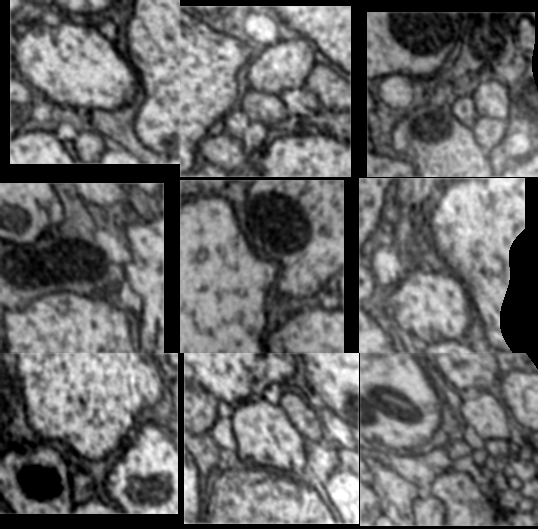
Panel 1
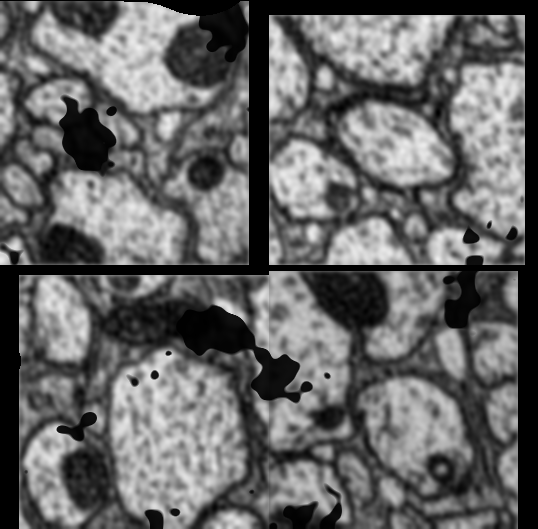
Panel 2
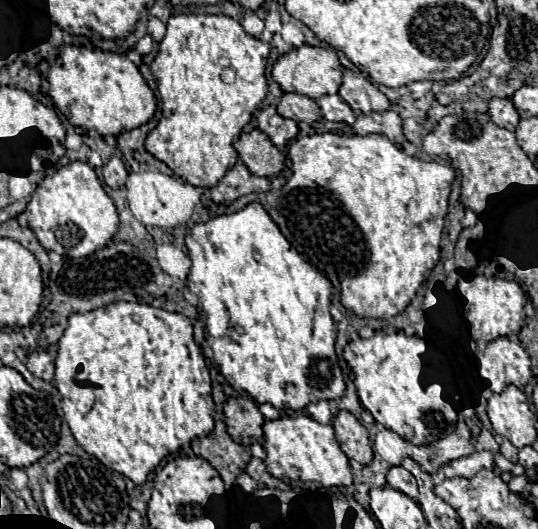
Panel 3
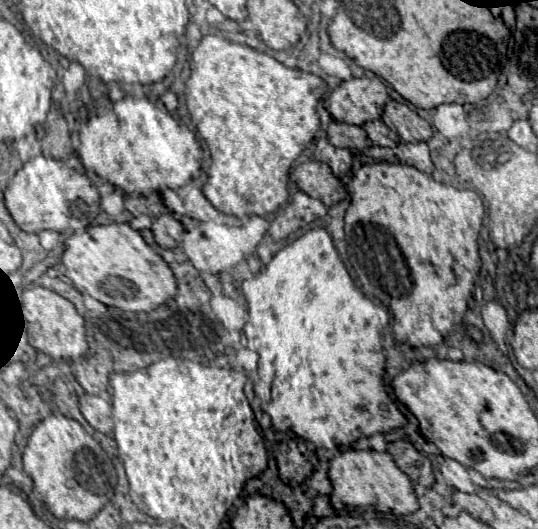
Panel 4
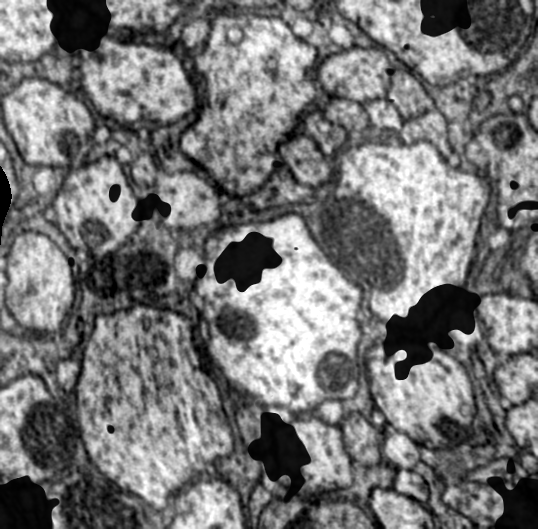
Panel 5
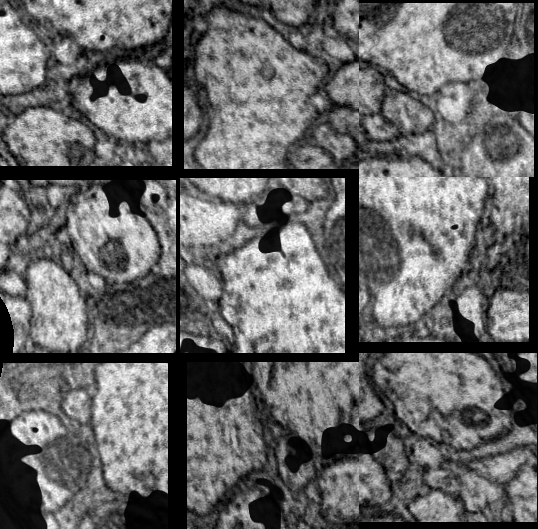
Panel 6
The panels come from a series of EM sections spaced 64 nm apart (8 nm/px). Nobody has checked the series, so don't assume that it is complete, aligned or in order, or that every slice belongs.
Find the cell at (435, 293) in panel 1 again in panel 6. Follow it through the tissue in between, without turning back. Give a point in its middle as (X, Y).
(515, 318)

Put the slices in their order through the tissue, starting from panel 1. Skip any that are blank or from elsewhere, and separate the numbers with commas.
1, 4, 6, 2, 3, 5

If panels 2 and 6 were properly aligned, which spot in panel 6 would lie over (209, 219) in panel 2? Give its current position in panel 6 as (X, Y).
(507, 178)

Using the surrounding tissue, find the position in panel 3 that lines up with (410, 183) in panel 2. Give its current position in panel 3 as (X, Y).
(113, 128)

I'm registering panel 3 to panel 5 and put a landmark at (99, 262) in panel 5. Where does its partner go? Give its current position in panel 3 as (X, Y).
(75, 264)

